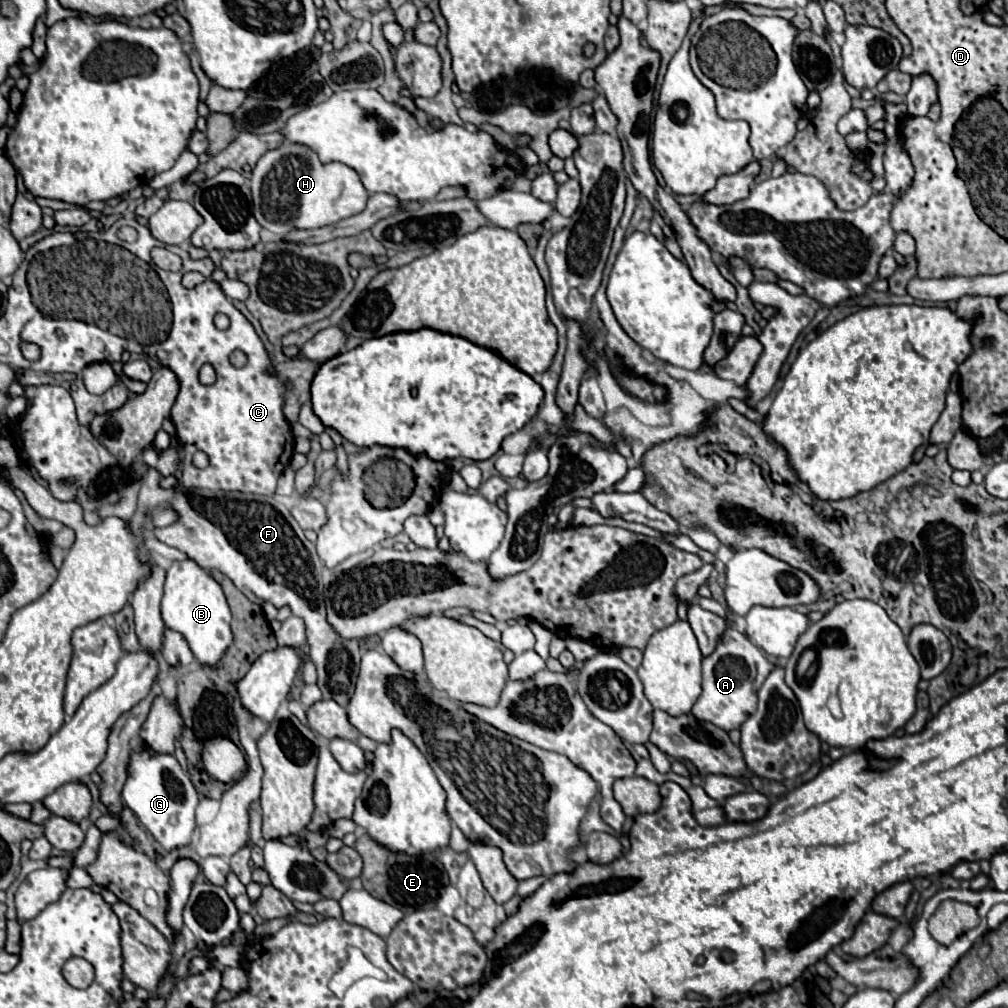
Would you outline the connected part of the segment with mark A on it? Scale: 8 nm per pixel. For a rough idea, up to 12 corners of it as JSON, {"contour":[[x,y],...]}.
{"contour":[[727,628],[703,658],[691,712],[725,732],[755,712],[771,670],[747,636]]}

